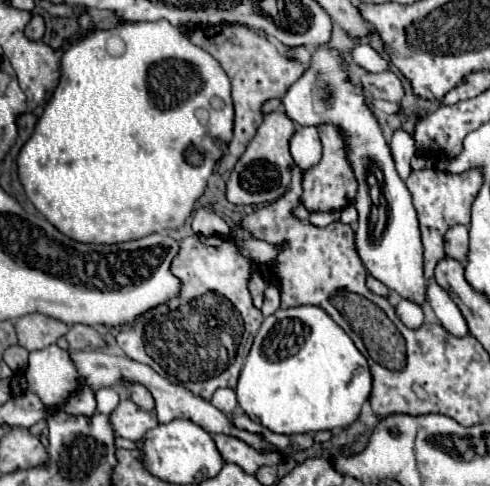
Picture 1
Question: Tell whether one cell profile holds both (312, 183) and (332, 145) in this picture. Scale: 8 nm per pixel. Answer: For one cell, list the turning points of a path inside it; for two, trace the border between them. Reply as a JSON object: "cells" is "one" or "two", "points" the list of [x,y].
{"cells":"one","points":[[309,180],[318,172]]}

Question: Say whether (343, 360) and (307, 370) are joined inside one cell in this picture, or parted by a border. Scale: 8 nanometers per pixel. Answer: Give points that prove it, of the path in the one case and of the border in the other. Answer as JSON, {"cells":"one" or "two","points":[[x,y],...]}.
{"cells":"one","points":[[326,365]]}

